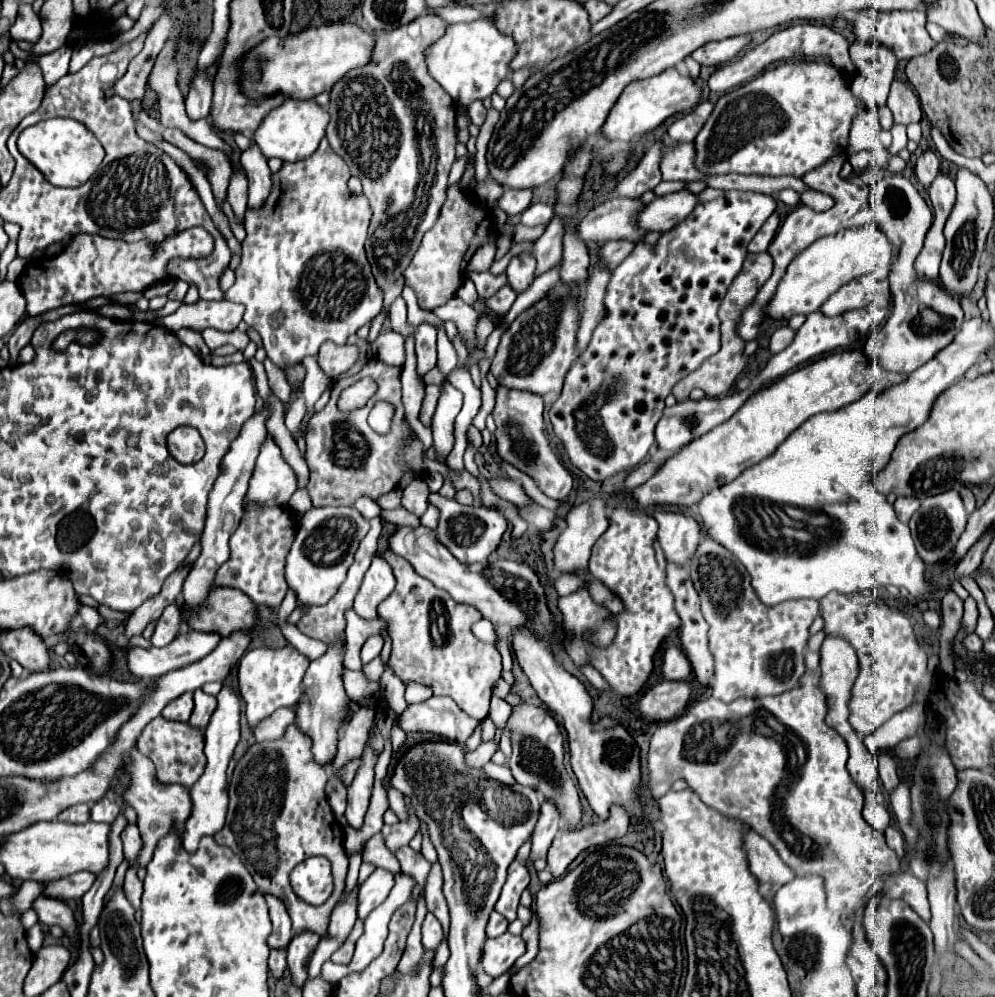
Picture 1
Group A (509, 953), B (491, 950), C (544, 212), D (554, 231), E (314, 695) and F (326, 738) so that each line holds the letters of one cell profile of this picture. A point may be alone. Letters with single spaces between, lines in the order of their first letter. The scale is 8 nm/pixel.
A B
C
D
E F

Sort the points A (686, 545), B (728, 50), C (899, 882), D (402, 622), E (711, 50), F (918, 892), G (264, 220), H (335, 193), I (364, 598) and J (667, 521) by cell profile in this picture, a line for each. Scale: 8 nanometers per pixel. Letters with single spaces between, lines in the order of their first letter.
A J
B E
C F
D
G H
I

